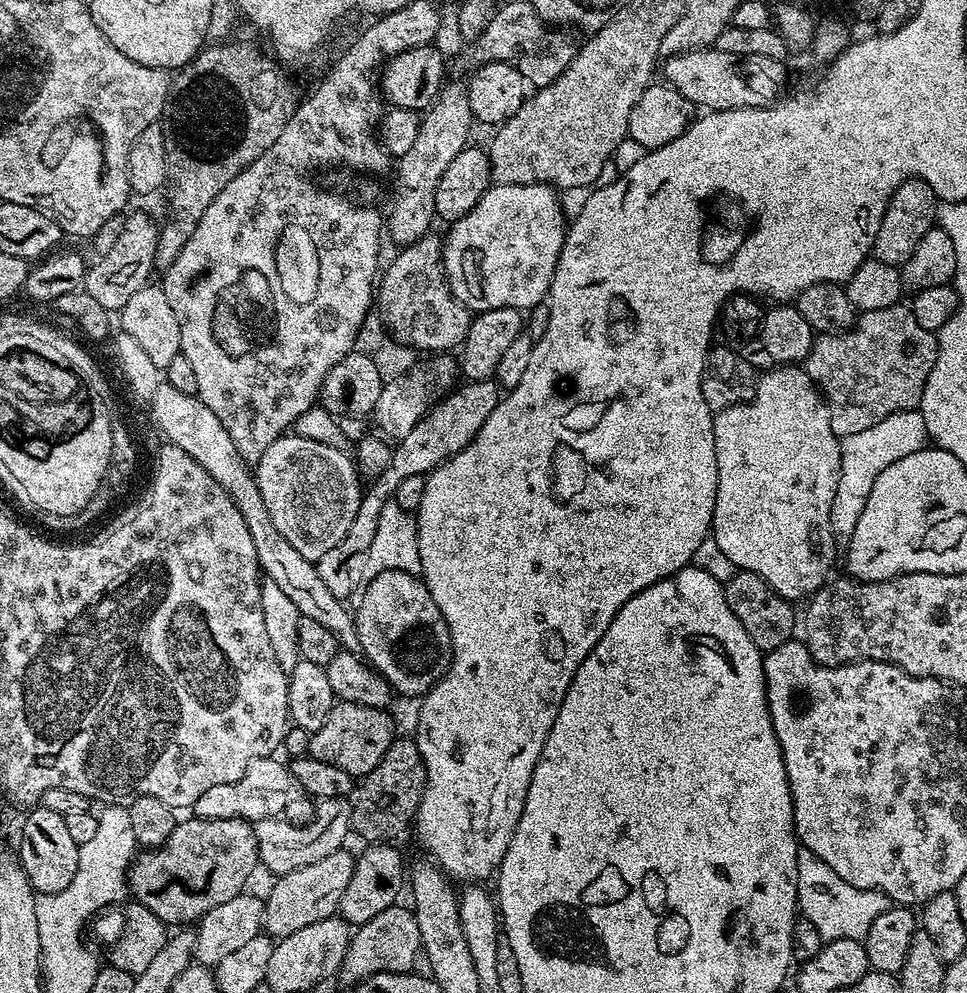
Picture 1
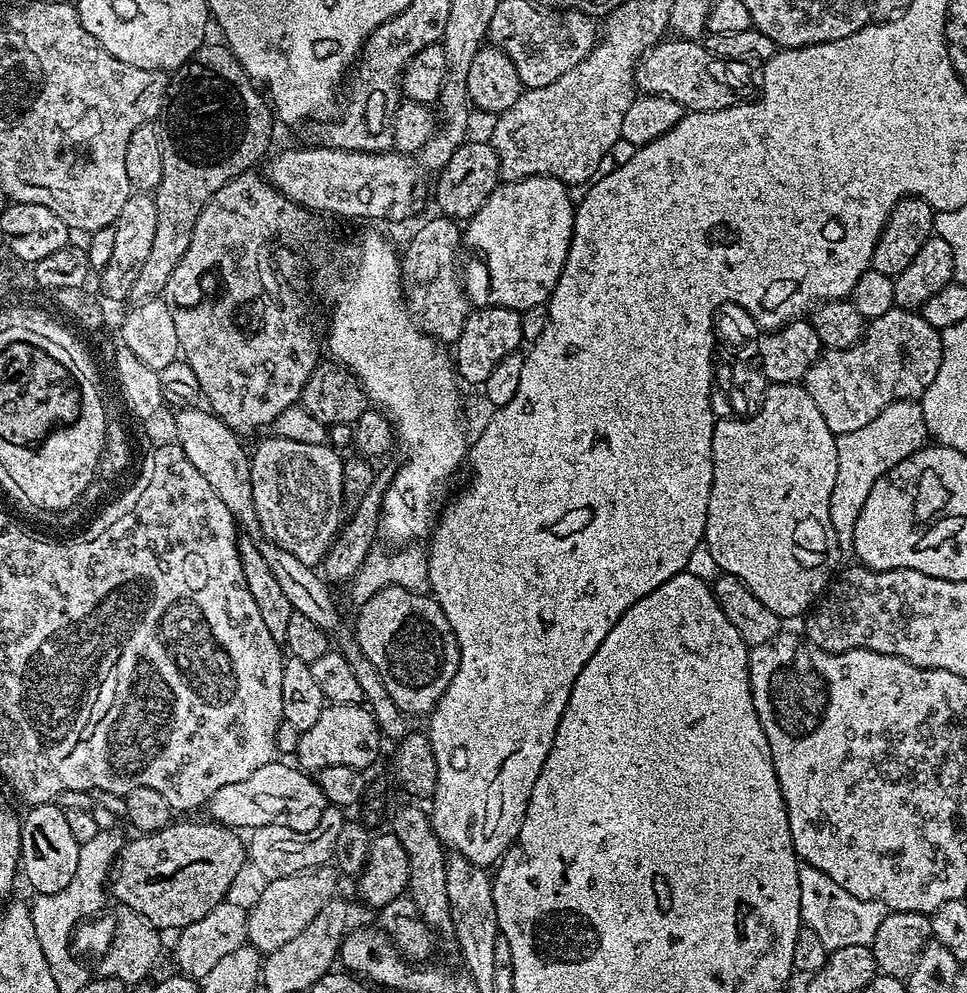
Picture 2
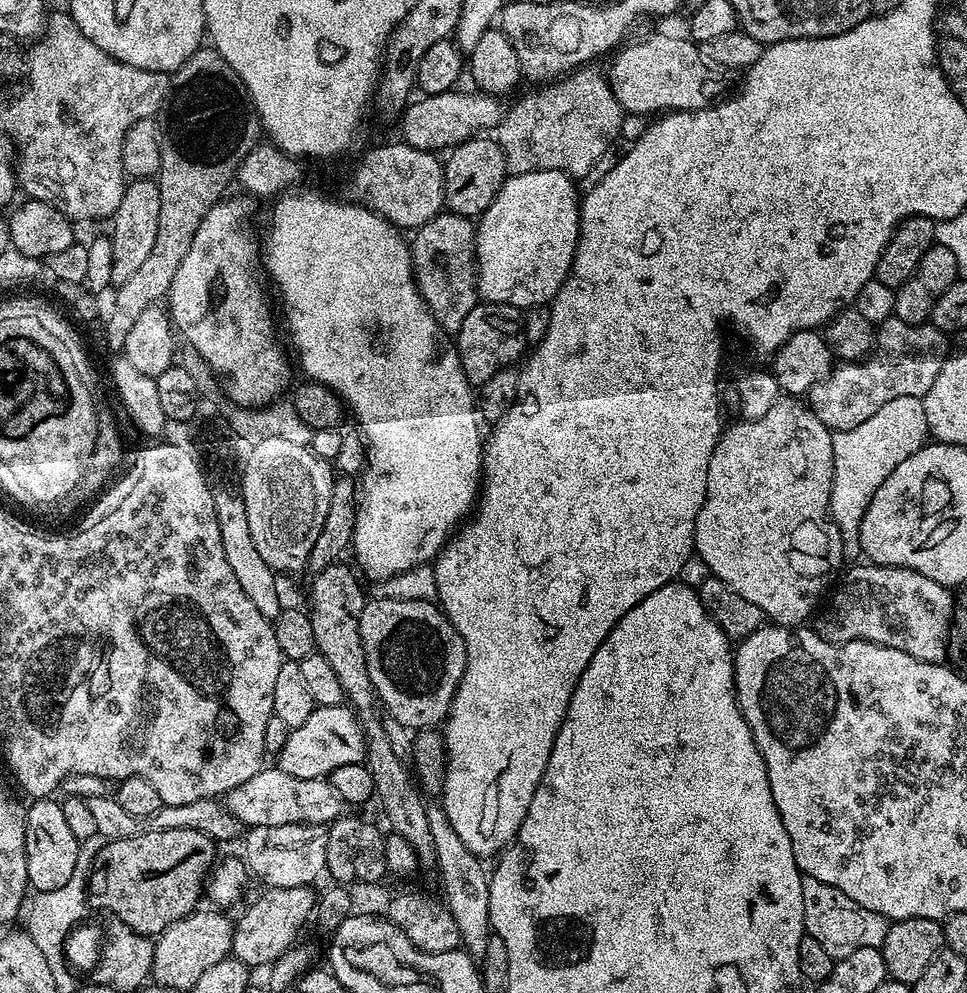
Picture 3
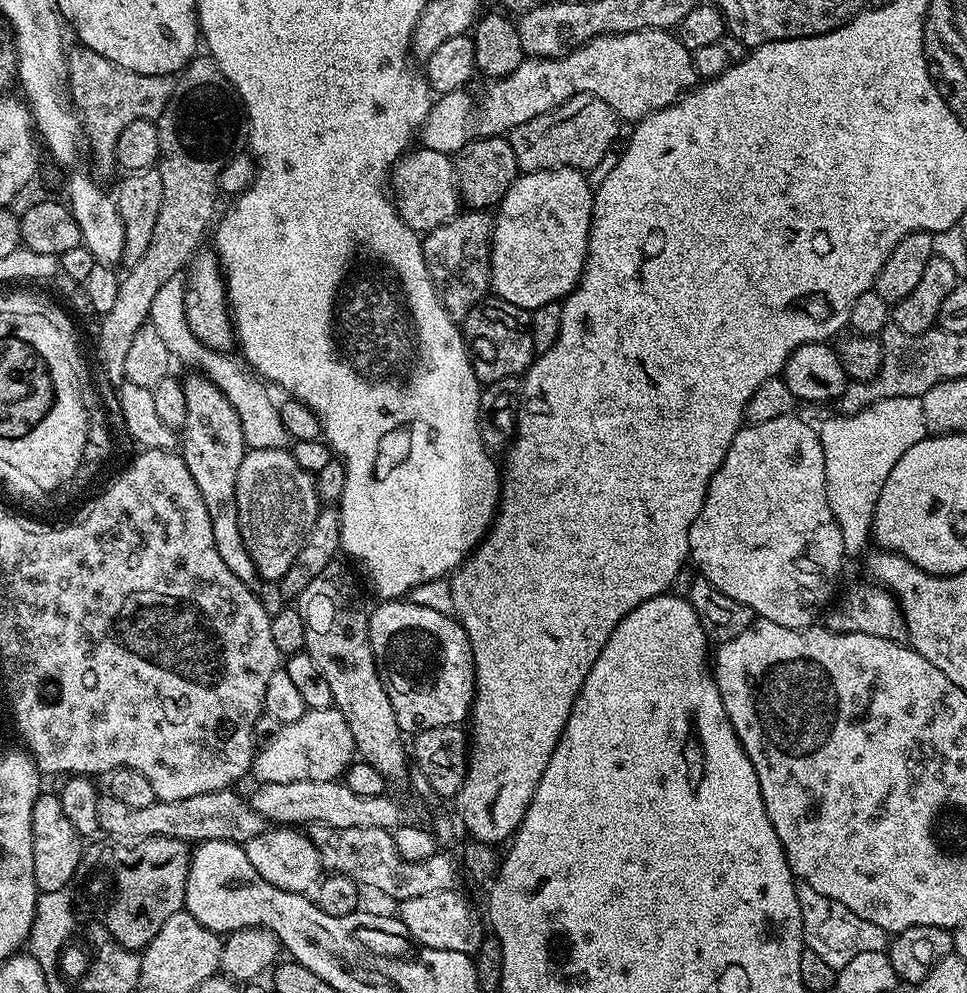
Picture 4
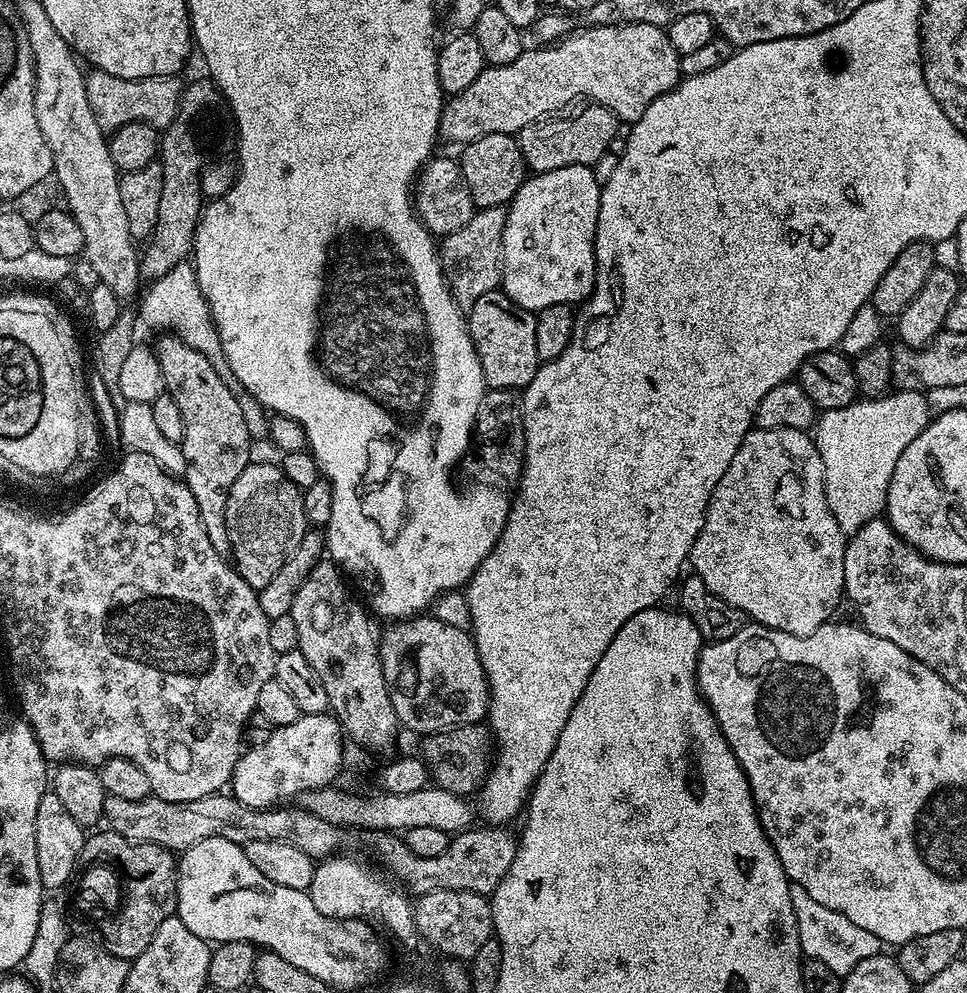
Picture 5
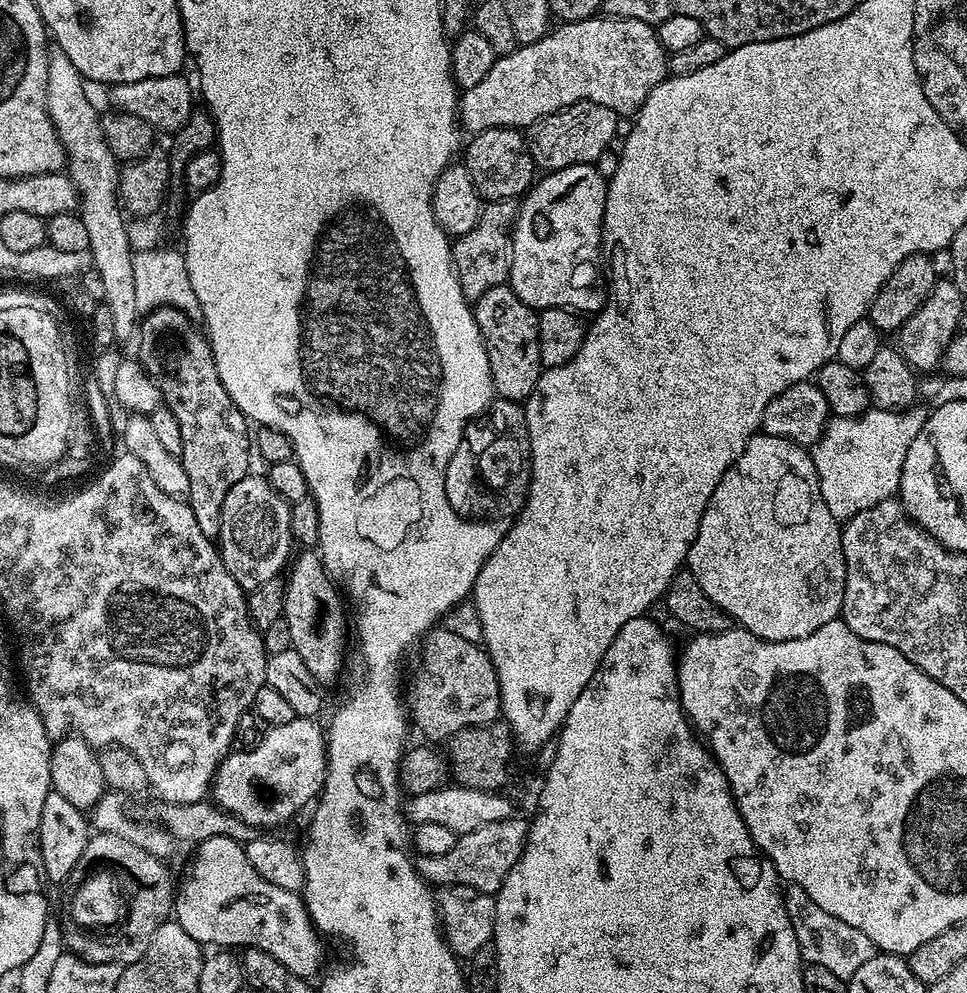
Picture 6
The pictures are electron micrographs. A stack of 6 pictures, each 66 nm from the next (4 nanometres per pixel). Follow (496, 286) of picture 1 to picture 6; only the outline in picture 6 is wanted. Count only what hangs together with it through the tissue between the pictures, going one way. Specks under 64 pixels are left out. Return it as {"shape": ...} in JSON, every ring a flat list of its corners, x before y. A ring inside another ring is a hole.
{"shape":[[595,164,549,171,524,193,512,228,512,265,507,279,522,302,537,310,579,305,582,314,601,307,602,288,588,288,588,280,602,276,602,272,592,272,592,260,602,260,607,193,608,180]]}

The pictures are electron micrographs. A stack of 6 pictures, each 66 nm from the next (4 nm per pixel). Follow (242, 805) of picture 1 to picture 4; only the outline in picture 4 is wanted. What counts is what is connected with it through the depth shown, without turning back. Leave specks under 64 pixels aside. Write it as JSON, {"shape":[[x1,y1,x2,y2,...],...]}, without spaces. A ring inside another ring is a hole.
{"shape":[[340,780,274,782,273,784,260,784,257,789,257,792,250,796,252,808,258,810,258,814,262,814,265,821,276,826,325,824,331,828,374,826,395,830,405,819,403,810,387,794,379,796,354,794,354,790,350,790,350,786]]}

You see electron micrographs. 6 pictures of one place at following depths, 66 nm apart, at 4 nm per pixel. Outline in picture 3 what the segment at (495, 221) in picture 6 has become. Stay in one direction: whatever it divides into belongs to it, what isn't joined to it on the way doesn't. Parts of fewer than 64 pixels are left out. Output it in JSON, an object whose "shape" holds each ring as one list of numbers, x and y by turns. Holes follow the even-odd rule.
{"shape":[[444,210,430,222,426,222,422,227,415,229,413,236,416,237,411,237,410,247,412,249,412,272,416,275,416,285,428,309,432,312,432,317,440,323,441,329,445,333,455,334,462,326,466,314,470,314,470,310,474,310,474,306,478,303,476,290,476,224,469,217,459,216]]}

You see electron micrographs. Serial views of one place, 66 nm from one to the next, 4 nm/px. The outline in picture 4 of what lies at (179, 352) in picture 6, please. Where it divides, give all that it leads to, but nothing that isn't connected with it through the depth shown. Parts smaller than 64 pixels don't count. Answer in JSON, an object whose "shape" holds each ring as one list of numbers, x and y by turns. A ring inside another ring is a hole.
{"shape":[[195,374,183,377,182,383,186,390,186,426,182,429,182,455,190,470,190,478,194,478,194,483,206,502,206,510,210,513,214,546,218,546,218,555,222,562,226,562,230,574,234,574,246,585,255,585,258,580,256,567,250,558,250,550,246,550,246,542,242,542,236,501,238,466,242,466,246,451,242,425,234,406,227,401,226,394,207,377]]}

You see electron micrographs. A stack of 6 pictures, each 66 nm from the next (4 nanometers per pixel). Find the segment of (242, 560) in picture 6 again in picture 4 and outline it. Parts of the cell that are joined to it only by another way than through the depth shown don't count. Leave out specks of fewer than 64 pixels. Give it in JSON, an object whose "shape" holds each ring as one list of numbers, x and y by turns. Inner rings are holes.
{"shape":[[287,447,280,449,251,449,245,451,242,466,238,466,236,479,236,501,238,502,238,524,242,530,242,542,246,542,246,550,250,550,250,558,256,567,257,577,261,581,279,582,286,570,298,558,302,544,310,534,314,522,318,518,322,501,318,491,318,480,295,460]]}

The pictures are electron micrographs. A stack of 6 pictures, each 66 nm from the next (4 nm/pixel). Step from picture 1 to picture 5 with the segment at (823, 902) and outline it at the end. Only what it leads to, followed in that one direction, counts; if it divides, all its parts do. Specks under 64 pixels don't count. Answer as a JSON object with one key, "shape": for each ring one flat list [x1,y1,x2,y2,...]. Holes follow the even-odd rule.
{"shape":[[790,883,790,902,794,902,794,914,798,922,798,936,800,950,807,959,826,962,830,970,834,970,840,977,854,970,858,962,865,958,874,958,881,955,882,945,870,930,862,930,862,926,854,926,846,914,838,914,838,910,830,910,830,906,822,906,822,902,814,902,802,886]]}

